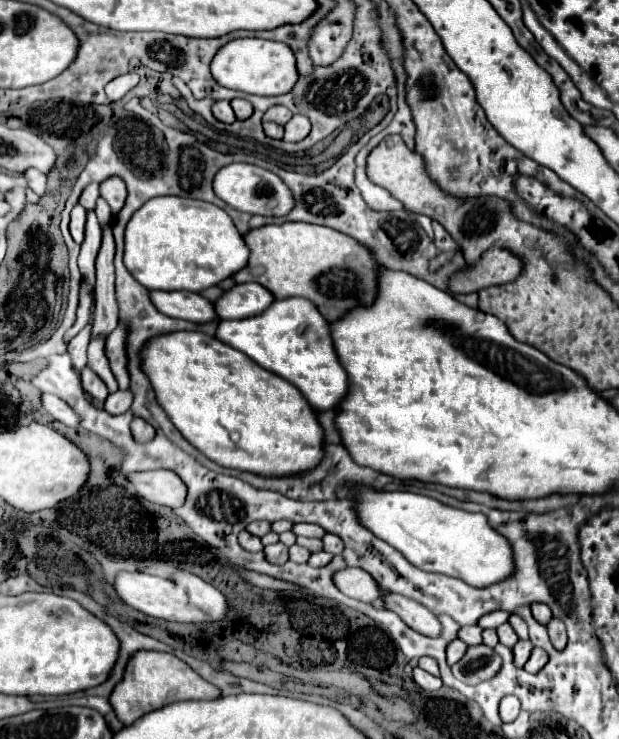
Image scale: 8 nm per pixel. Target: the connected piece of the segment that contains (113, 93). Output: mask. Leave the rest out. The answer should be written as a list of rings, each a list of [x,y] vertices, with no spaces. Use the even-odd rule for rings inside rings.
[[[128,72],[128,74],[122,74],[118,78],[114,78],[112,82],[106,84],[106,96],[114,102],[114,100],[120,100],[122,96],[126,96],[136,84],[140,82],[140,76],[134,74],[134,72]]]

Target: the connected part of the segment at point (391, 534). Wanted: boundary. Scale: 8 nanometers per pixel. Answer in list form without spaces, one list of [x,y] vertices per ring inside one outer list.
[[[352,486],[358,492],[356,512],[370,532],[394,546],[414,566],[464,580],[474,588],[498,584],[514,576],[514,552],[510,542],[498,534],[484,514],[472,514],[446,506],[434,498],[412,492],[376,492],[366,486]]]

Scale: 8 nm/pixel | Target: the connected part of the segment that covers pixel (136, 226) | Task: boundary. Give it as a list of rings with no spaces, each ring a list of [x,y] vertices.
[[[180,196],[148,200],[126,226],[124,264],[148,290],[202,292],[246,268],[250,250],[232,218],[218,206]]]

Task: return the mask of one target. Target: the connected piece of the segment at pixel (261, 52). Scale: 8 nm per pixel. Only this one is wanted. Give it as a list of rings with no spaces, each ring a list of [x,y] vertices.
[[[238,38],[228,42],[224,48],[218,50],[210,68],[218,84],[258,96],[288,94],[298,82],[296,58],[290,46],[286,46],[284,42],[272,42],[262,38]]]

